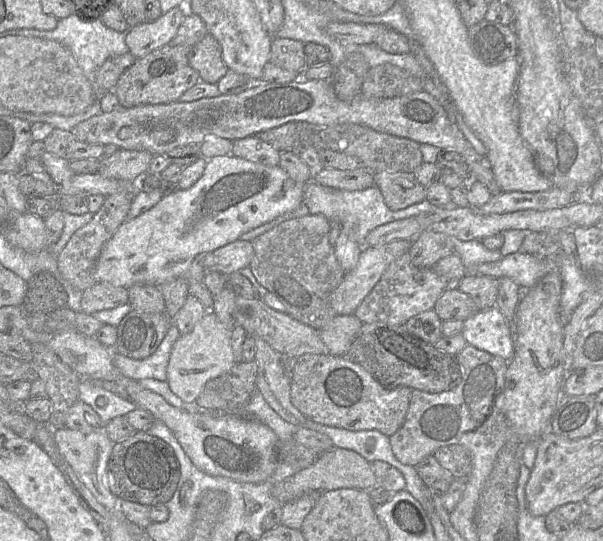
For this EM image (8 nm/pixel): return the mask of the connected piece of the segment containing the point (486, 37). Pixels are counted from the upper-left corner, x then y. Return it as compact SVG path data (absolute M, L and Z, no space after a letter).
M483 20L468 28L471 48L487 65L495 65L518 55L517 35L509 25Z

